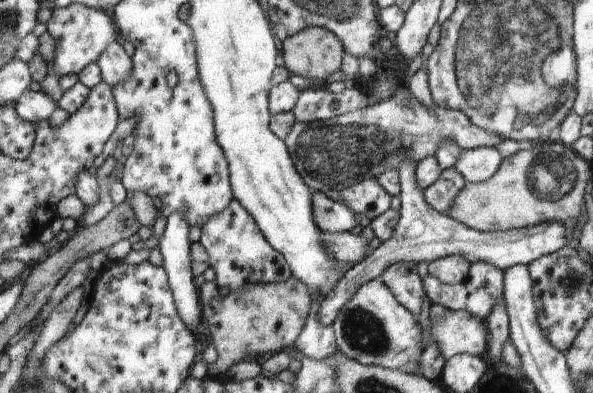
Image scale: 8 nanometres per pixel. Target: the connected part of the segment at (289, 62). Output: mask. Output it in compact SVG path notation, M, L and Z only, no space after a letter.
M307 27L282 41L282 56L285 68L291 75L302 76L312 80L326 80L332 72L342 68L342 56L346 55L343 42L334 33L321 27Z

